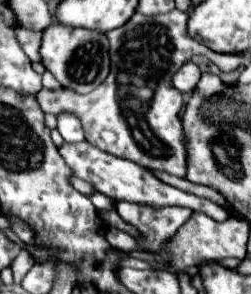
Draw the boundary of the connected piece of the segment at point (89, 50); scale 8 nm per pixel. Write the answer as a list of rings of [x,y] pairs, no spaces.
[[[51,24],[43,30],[43,66],[61,82],[63,88],[71,88],[79,94],[95,90],[109,74],[109,44],[103,32],[91,32],[85,28],[67,28],[63,24]]]

